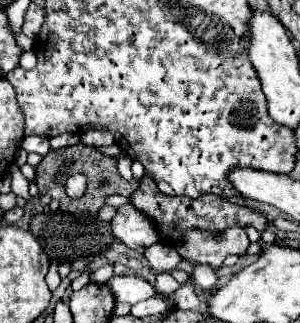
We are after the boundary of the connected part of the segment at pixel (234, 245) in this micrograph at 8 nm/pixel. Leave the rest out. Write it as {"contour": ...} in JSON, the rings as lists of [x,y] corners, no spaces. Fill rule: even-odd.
{"contour":[[[239,226],[227,230],[219,236],[211,236],[201,230],[189,230],[185,238],[187,238],[187,242],[183,242],[183,246],[177,248],[181,258],[191,260],[191,262],[201,262],[201,264],[205,262],[215,268],[221,268],[223,260],[229,254],[243,256],[249,248],[247,232]]]}

